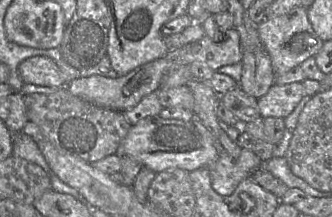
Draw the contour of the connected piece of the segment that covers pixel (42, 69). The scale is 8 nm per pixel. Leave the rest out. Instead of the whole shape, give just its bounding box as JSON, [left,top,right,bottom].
[18,56,67,86]

